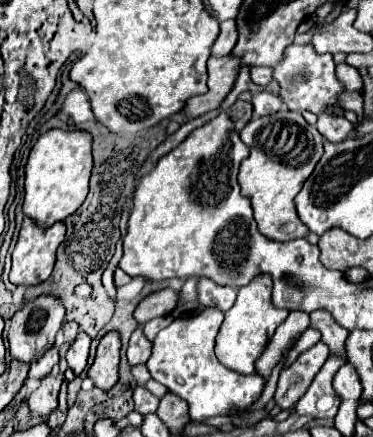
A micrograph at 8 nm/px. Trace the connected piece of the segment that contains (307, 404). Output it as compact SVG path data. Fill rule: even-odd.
M330 355L320 373L314 377L308 391L296 403L298 415L312 415L316 419L334 419L340 407L340 397L332 387L334 373L344 365L344 357Z

